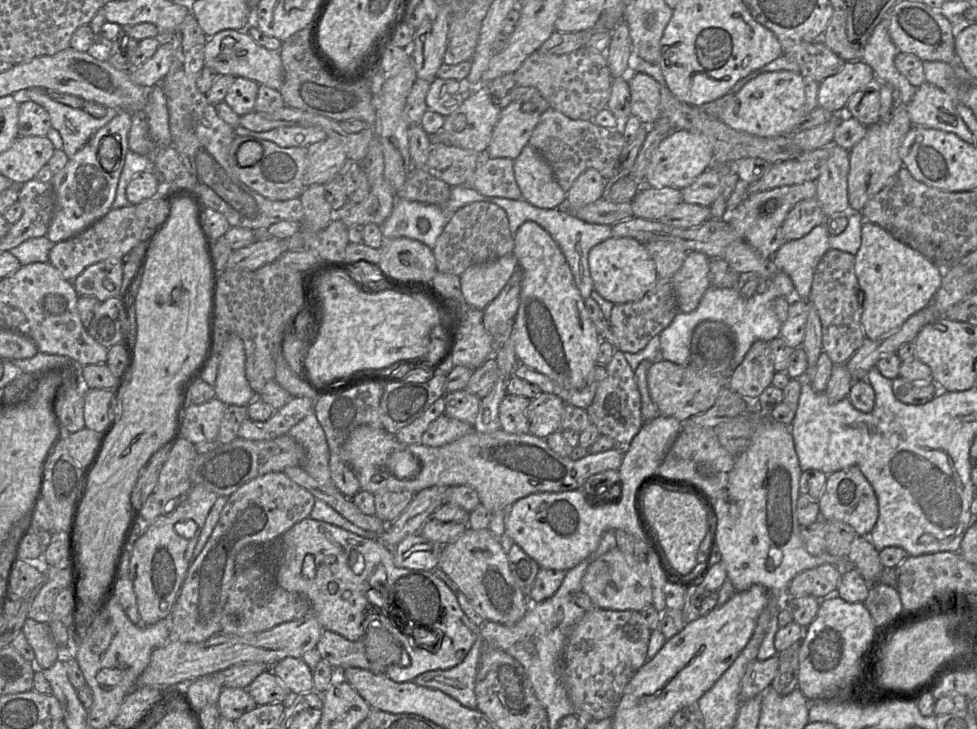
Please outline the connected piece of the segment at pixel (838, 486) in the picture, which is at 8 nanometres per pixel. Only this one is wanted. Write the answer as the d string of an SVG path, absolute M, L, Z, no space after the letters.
M852 466L827 476L826 485L818 499L820 519L836 520L850 525L859 536L869 535L879 515L877 496L861 470Z

